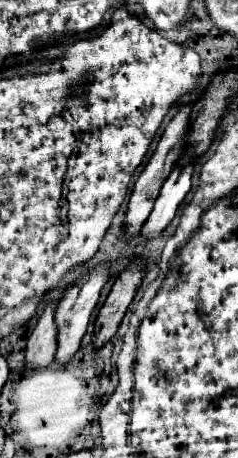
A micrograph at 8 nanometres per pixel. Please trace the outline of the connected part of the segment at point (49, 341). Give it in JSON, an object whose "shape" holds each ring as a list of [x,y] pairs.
{"shape":[[[47,303],[33,333],[27,339],[25,363],[33,369],[47,367],[55,361],[57,351],[57,325],[55,325],[55,309],[57,303]]]}

